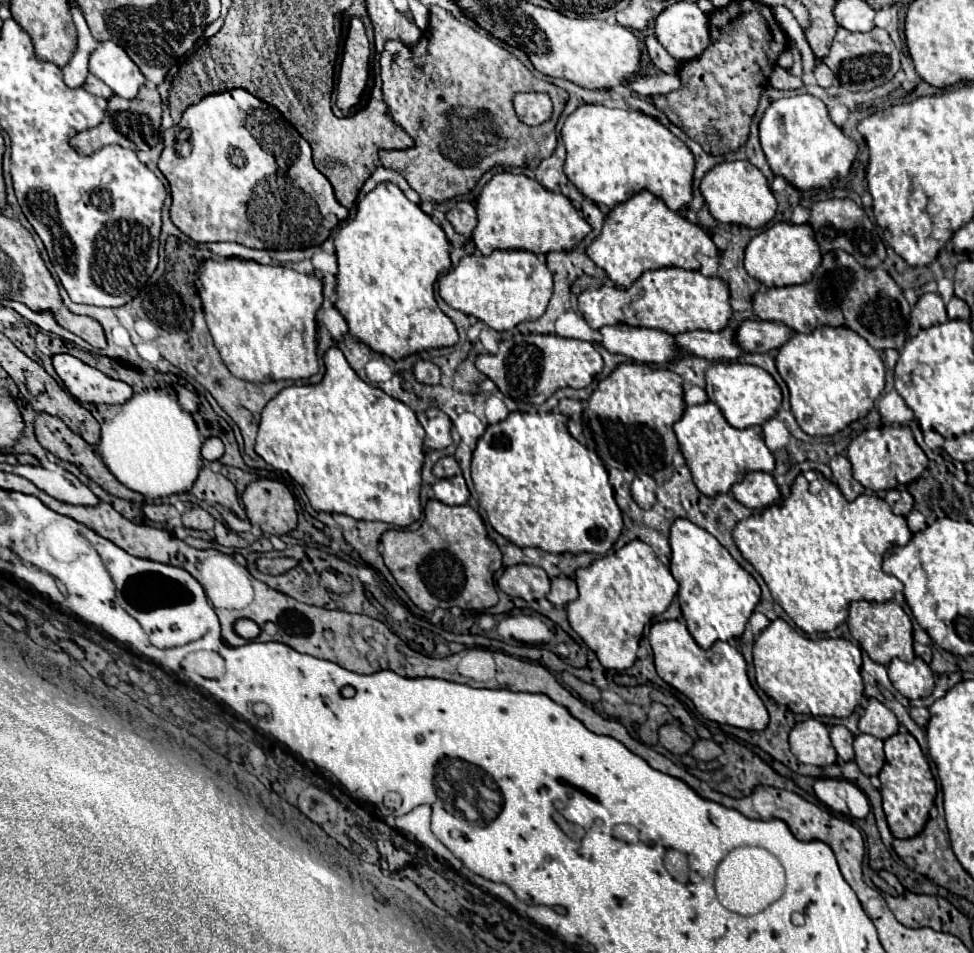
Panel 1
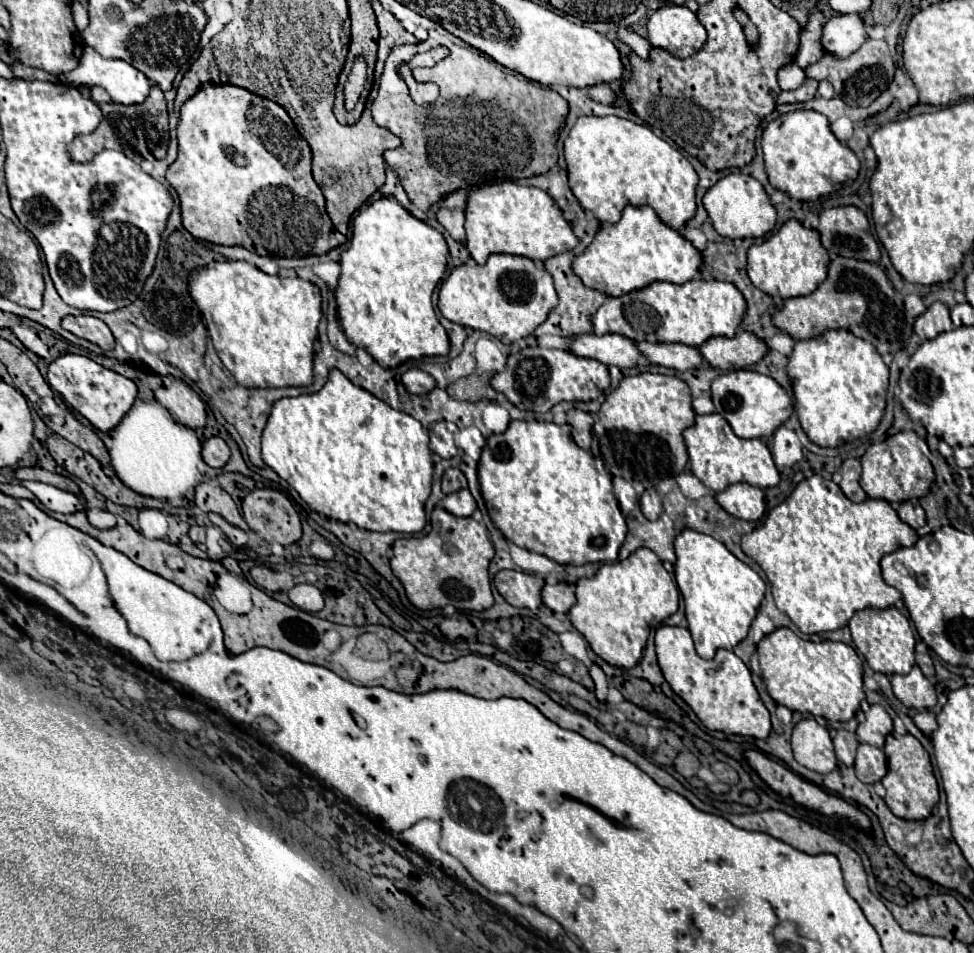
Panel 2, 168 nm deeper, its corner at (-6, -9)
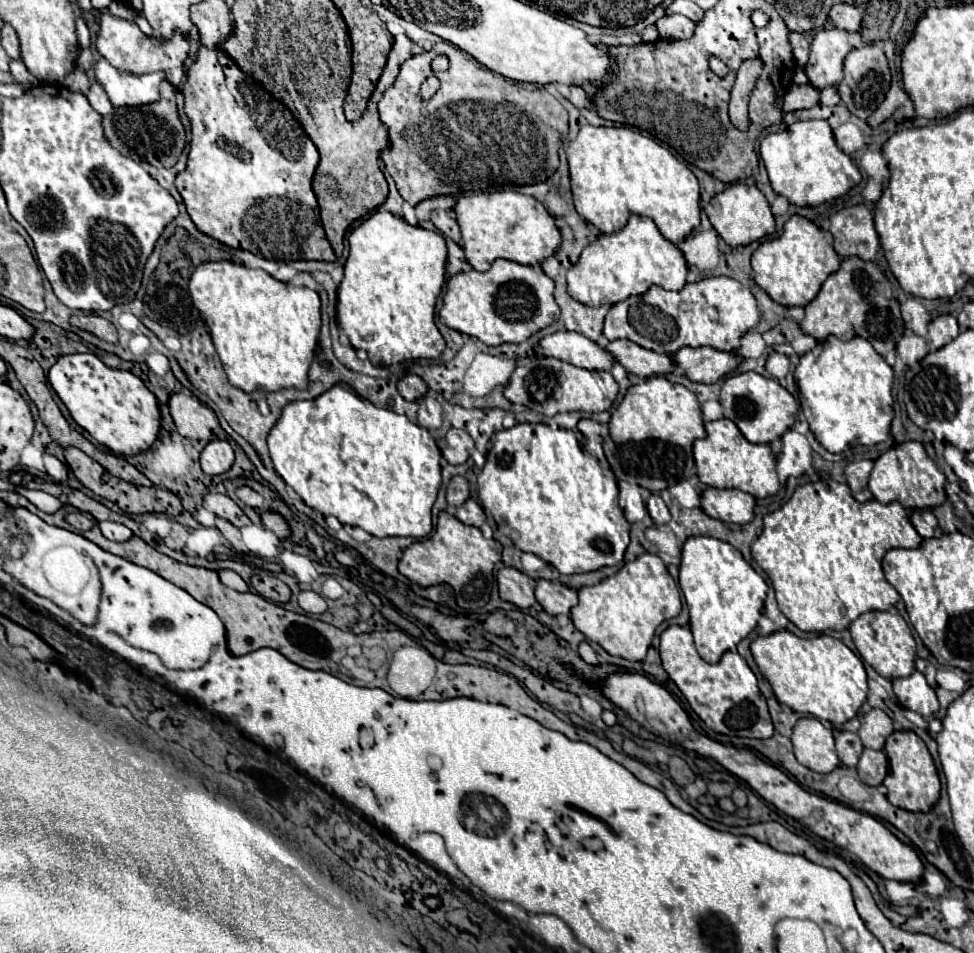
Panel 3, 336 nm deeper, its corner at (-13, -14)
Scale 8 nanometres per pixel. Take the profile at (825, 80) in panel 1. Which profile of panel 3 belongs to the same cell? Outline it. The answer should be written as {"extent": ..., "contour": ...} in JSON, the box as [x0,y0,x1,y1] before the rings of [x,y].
{"extent":[821,86,841,106],"contour":[[[829,86],[829,88],[823,88],[821,90],[821,104],[825,106],[835,106],[835,104],[841,104],[841,98],[837,94],[837,88],[835,86]]]}

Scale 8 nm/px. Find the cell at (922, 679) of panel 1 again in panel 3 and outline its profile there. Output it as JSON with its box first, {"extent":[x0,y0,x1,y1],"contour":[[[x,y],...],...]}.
{"extent":[893,670,939,718],"contour":[[[917,670],[907,678],[895,678],[893,690],[903,706],[919,712],[925,718],[931,718],[939,710],[935,690],[927,684],[925,676]]]}

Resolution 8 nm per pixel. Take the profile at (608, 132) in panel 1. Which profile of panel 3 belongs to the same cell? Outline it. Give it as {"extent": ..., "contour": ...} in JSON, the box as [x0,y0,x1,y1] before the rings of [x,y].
{"extent":[567,126,699,244],"contour":[[[583,126],[577,134],[577,138],[567,148],[567,160],[569,160],[569,172],[571,172],[571,192],[577,212],[595,228],[599,228],[605,234],[613,234],[621,230],[627,224],[629,214],[645,214],[655,220],[661,234],[677,244],[683,240],[693,228],[699,226],[699,182],[695,174],[679,162],[665,146],[661,146],[653,136],[631,130],[629,126]]]}

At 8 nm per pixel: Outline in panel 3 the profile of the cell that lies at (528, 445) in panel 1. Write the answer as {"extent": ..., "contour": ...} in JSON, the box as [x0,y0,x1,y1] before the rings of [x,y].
{"extent":[479,424,629,574],"contour":[[[517,424],[517,426],[509,428],[509,430],[501,430],[499,436],[495,436],[493,446],[491,446],[491,450],[487,454],[487,464],[479,474],[479,498],[483,502],[483,508],[493,514],[493,518],[497,522],[497,528],[507,538],[511,538],[511,542],[519,550],[537,554],[547,564],[555,566],[561,574],[581,574],[581,572],[591,572],[591,570],[597,570],[597,568],[603,568],[603,566],[615,566],[615,564],[623,562],[625,550],[629,546],[629,522],[625,520],[623,510],[619,508],[617,484],[617,479],[612,470],[609,467],[601,466],[598,460],[595,460],[589,452],[585,452],[571,430],[561,430],[561,428],[551,430],[545,424],[535,424],[535,426],[533,424]]]}

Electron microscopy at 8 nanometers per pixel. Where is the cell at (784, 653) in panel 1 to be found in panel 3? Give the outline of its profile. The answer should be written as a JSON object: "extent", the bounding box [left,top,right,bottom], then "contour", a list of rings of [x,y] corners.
{"extent":[751,630,867,726],"contour":[[[777,630],[769,636],[759,636],[751,644],[751,652],[755,656],[755,662],[761,670],[761,674],[769,680],[777,700],[785,706],[789,706],[795,712],[811,714],[819,720],[831,722],[833,726],[845,724],[847,720],[855,718],[861,704],[867,696],[867,672],[863,668],[863,662],[837,638],[831,636],[815,636],[815,638],[799,638],[791,634],[789,630]]]}

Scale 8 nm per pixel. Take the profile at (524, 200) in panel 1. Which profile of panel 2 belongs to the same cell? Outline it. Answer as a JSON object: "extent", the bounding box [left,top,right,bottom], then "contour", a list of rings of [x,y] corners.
{"extent":[466,181,576,265],"contour":[[[512,181],[494,183],[468,193],[466,207],[466,249],[478,265],[484,265],[492,253],[510,253],[532,261],[566,253],[576,247],[576,235],[552,197],[536,187],[522,187]]]}

